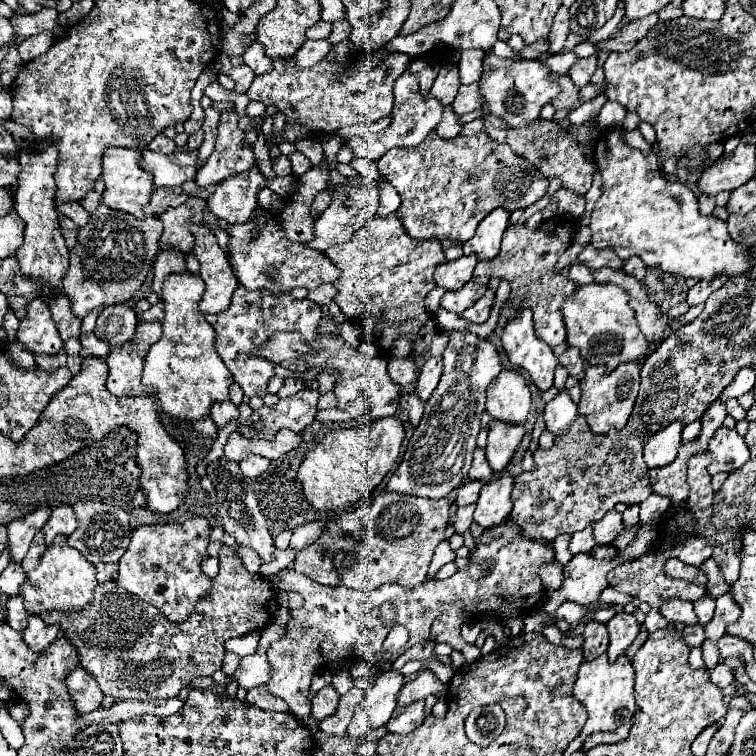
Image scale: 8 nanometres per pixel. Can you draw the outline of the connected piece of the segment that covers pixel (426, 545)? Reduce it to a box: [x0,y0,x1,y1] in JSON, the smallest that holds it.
[295,492,449,590]

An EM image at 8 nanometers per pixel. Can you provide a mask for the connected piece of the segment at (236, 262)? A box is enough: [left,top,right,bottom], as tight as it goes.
[227,208,341,294]

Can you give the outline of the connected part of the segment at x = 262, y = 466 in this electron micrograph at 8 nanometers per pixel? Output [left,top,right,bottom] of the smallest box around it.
[239,454,269,478]

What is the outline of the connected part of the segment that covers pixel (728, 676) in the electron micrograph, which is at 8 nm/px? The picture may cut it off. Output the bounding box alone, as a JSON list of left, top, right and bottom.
[711,664,735,688]

